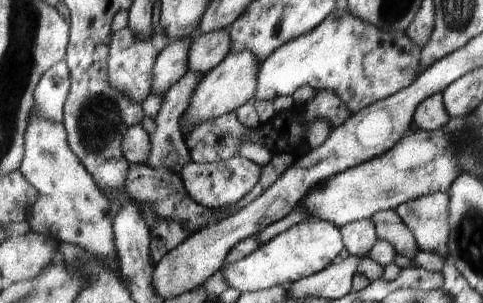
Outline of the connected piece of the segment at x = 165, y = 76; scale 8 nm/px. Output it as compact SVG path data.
M193 34L181 40L169 41L166 48L158 54L153 68L151 96L159 94L164 99L167 90L171 90L189 72L189 44L192 36Z

